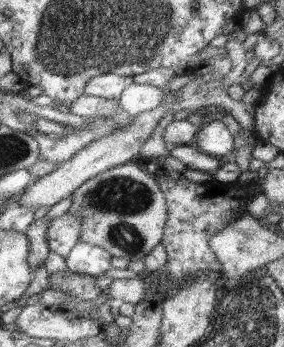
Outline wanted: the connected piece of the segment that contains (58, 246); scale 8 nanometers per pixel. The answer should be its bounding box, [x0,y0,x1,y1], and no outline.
[46,211,80,258]

